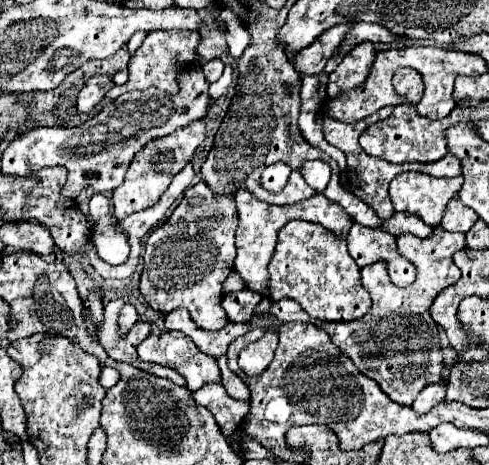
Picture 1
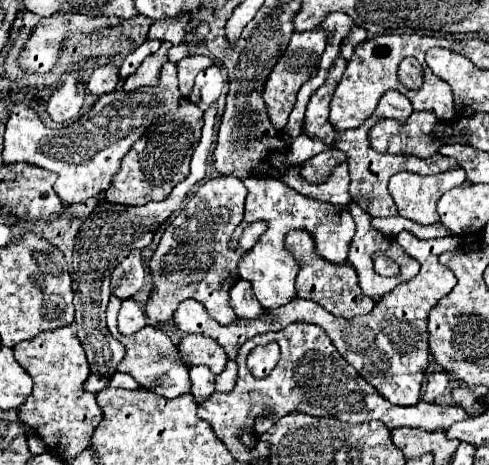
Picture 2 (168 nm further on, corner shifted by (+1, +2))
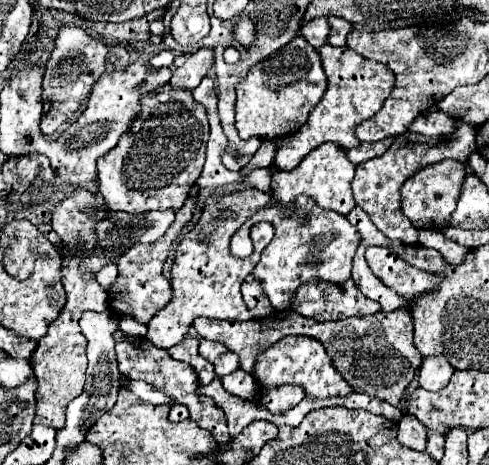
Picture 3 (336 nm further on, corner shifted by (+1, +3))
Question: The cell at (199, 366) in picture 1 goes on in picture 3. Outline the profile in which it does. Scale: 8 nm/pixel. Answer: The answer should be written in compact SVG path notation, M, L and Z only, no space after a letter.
M202 339L202 341L200 341L200 355L214 365L218 377L230 375L232 371L240 369L240 359L238 359L238 355L232 353L230 349L226 349L226 345L222 345L222 343L218 343L218 341Z

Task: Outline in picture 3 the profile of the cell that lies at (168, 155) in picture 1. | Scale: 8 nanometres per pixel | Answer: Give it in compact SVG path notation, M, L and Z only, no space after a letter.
M168 83L152 93L142 95L140 113L134 117L130 129L120 137L118 145L98 159L98 191L106 199L110 211L126 211L140 215L146 211L178 211L188 199L190 187L202 173L204 151L208 141L206 109L194 101L192 91L174 89Z

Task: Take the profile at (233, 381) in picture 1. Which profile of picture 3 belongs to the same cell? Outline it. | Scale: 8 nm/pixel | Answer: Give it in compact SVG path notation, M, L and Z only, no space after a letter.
M238 369L226 377L220 377L220 379L222 379L222 385L226 385L226 389L230 389L230 393L234 393L246 401L258 399L258 383L246 371Z

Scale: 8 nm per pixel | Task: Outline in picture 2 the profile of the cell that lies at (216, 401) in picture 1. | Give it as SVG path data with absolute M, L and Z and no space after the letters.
M192 366L190 368L190 380L192 380L192 394L196 402L204 402L214 394L214 374L208 366Z

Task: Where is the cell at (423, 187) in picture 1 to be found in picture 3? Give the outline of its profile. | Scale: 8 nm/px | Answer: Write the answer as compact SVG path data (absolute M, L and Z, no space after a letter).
M446 159L416 171L402 185L402 213L412 221L418 229L446 229L450 225L450 217L456 209L460 185L466 177L466 165L456 159Z

